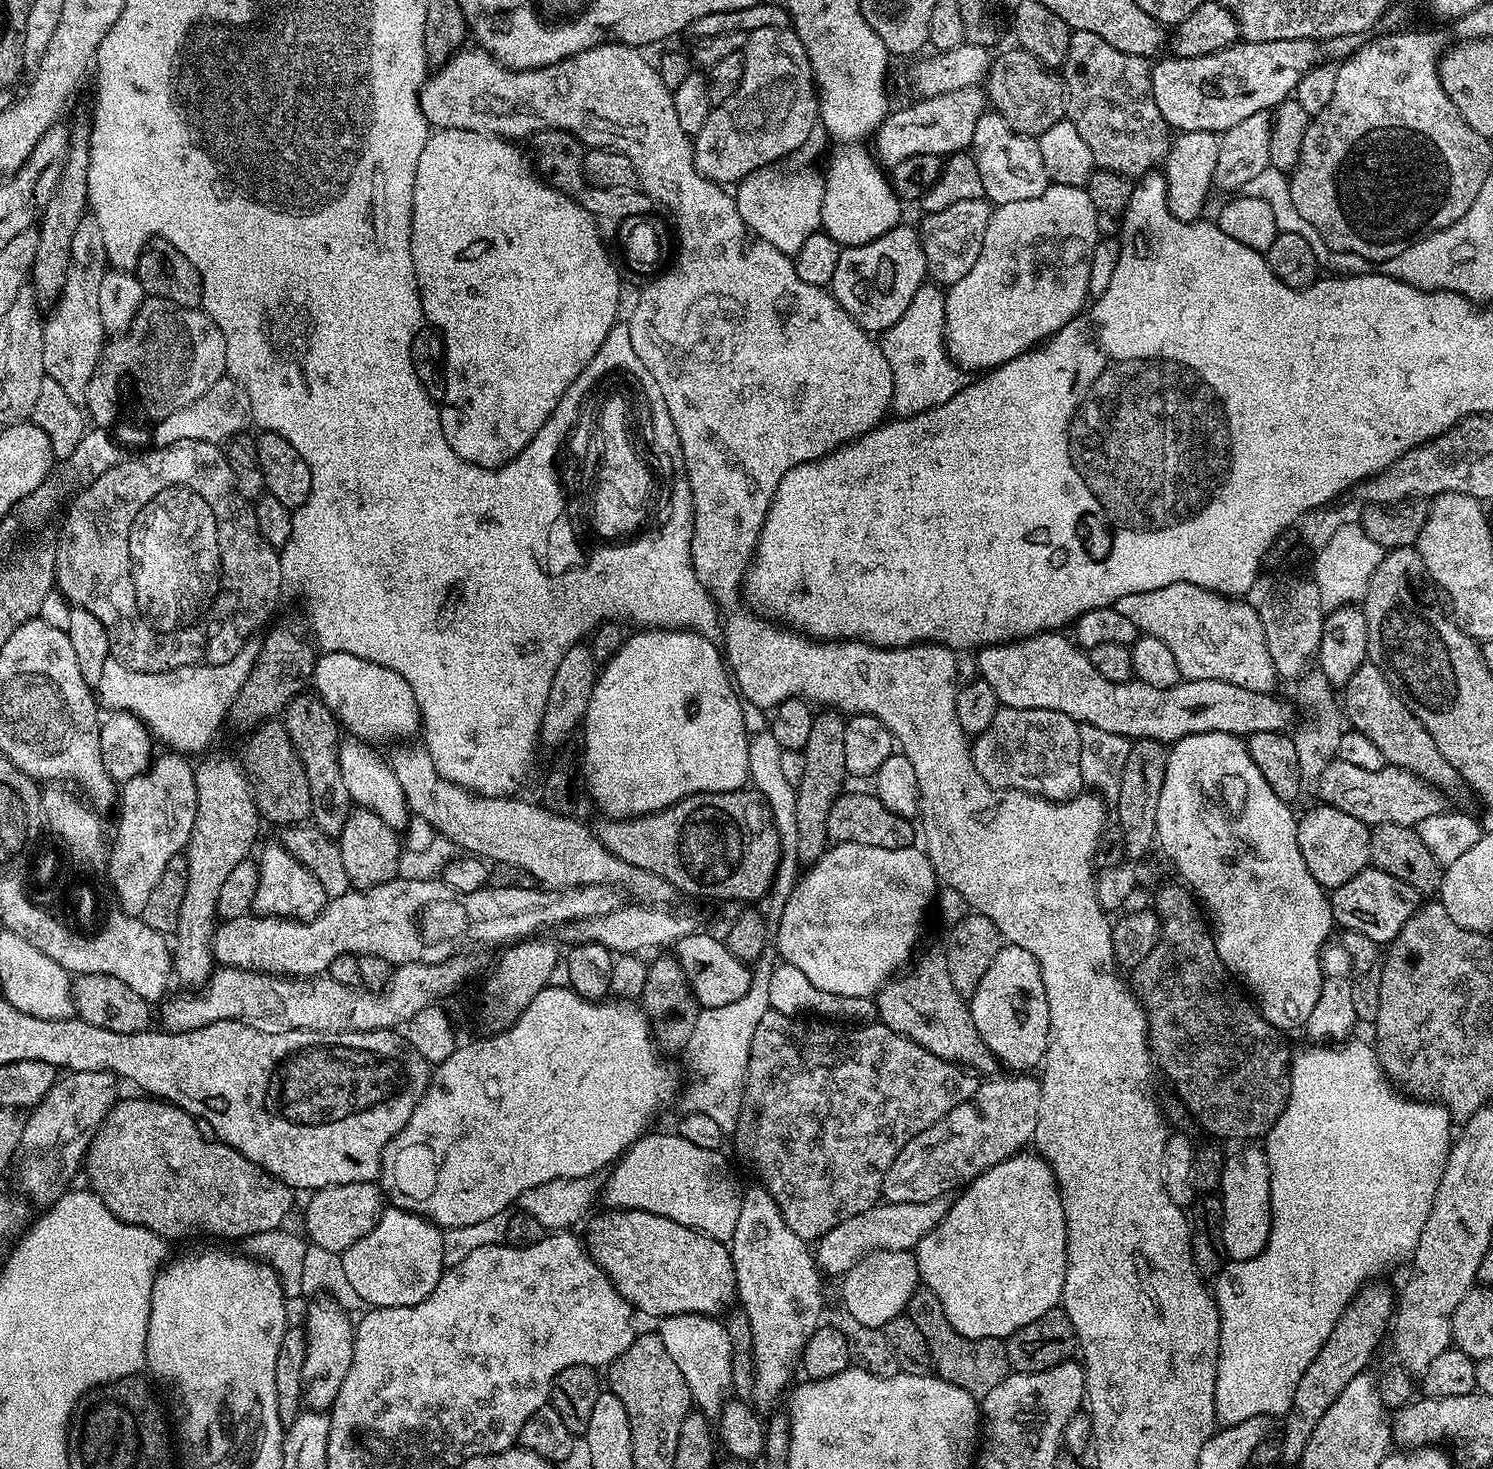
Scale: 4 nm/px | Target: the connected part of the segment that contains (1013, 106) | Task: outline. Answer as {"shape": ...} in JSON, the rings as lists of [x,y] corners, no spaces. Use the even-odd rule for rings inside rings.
{"shape":[[[1013,46],[1009,52],[1004,52],[991,61],[991,69],[986,77],[986,94],[995,111],[1006,118],[1006,122],[1015,132],[1033,138],[1039,138],[1046,130],[1050,130],[1050,126],[1065,119],[1068,110],[1068,94],[1063,79],[1042,62],[1038,62],[1034,54],[1019,46]]]}

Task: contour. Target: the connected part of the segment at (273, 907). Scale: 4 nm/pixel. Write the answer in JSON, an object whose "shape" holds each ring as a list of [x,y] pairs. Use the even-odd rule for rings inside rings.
{"shape":[[[283,843],[268,844],[258,855],[258,890],[254,890],[251,911],[257,916],[287,916],[294,920],[312,920],[330,897],[322,890],[322,882],[284,849]]]}

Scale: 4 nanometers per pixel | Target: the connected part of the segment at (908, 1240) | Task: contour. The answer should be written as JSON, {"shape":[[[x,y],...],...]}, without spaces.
{"shape":[[[944,1195],[932,1201],[910,1204],[877,1202],[871,1208],[862,1210],[862,1214],[854,1214],[854,1218],[846,1218],[846,1222],[838,1222],[834,1230],[830,1230],[815,1241],[816,1266],[825,1277],[840,1278],[860,1261],[861,1256],[867,1253],[878,1252],[881,1248],[903,1252],[915,1249],[917,1242],[926,1234],[930,1234],[930,1230],[934,1230],[938,1222],[942,1222],[951,1201],[949,1195]]]}

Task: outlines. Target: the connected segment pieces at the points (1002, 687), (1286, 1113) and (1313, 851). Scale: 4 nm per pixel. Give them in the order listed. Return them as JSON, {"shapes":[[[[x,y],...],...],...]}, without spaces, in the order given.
{"shapes":[[[[1059,631],[1040,632],[1036,636],[1027,636],[1024,640],[1010,640],[1007,644],[992,644],[989,648],[979,649],[975,653],[976,664],[980,667],[979,679],[990,682],[990,687],[994,689],[994,694],[998,694],[1003,707],[1058,710],[1079,725],[1089,724],[1132,740],[1161,740],[1167,745],[1187,736],[1211,732],[1241,738],[1247,738],[1255,732],[1284,732],[1292,720],[1291,706],[1283,704],[1279,695],[1246,690],[1246,686],[1234,686],[1221,680],[1184,680],[1169,688],[1146,686],[1135,678],[1125,684],[1110,682],[1110,678],[1102,678],[1102,674],[1094,670],[1085,649],[1077,646],[1069,637],[1068,640]]],[[[1349,1039],[1339,1046],[1304,1048],[1297,1056],[1295,1053],[1291,1057],[1292,1077],[1288,1101],[1278,1122],[1274,1122],[1274,1126],[1266,1133],[1266,1139],[1262,1144],[1270,1170],[1272,1225],[1268,1235],[1268,1244],[1254,1258],[1243,1262],[1225,1263],[1214,1280],[1216,1283],[1214,1295],[1220,1311],[1220,1353],[1216,1363],[1216,1418],[1221,1425],[1246,1422],[1246,1418],[1255,1416],[1269,1418],[1287,1416],[1294,1398],[1294,1390],[1298,1386],[1298,1378],[1306,1374],[1306,1366],[1314,1362],[1318,1350],[1322,1350],[1326,1338],[1330,1338],[1330,1330],[1334,1330],[1346,1306],[1360,1293],[1360,1289],[1375,1277],[1372,1276],[1375,1272],[1382,1271],[1387,1264],[1394,1263],[1399,1256],[1406,1255],[1407,1257],[1415,1249],[1417,1242],[1420,1241],[1422,1230],[1426,1226],[1426,1218],[1432,1209],[1434,1194],[1438,1190],[1438,1182],[1442,1178],[1448,1161],[1448,1150],[1454,1143],[1454,1128],[1452,1132],[1454,1117],[1439,1102],[1409,1098],[1397,1091],[1395,1087],[1389,1086],[1390,1081],[1381,1070],[1380,1062],[1376,1058],[1375,1047],[1371,1043],[1363,1044],[1362,1041],[1356,1039]]],[[[1319,806],[1312,808],[1305,816],[1299,817],[1296,826],[1298,850],[1302,850],[1302,858],[1306,858],[1306,866],[1310,874],[1326,890],[1342,886],[1342,882],[1350,882],[1354,874],[1361,872],[1370,864],[1370,828],[1358,818],[1346,814],[1337,808]]]]}

